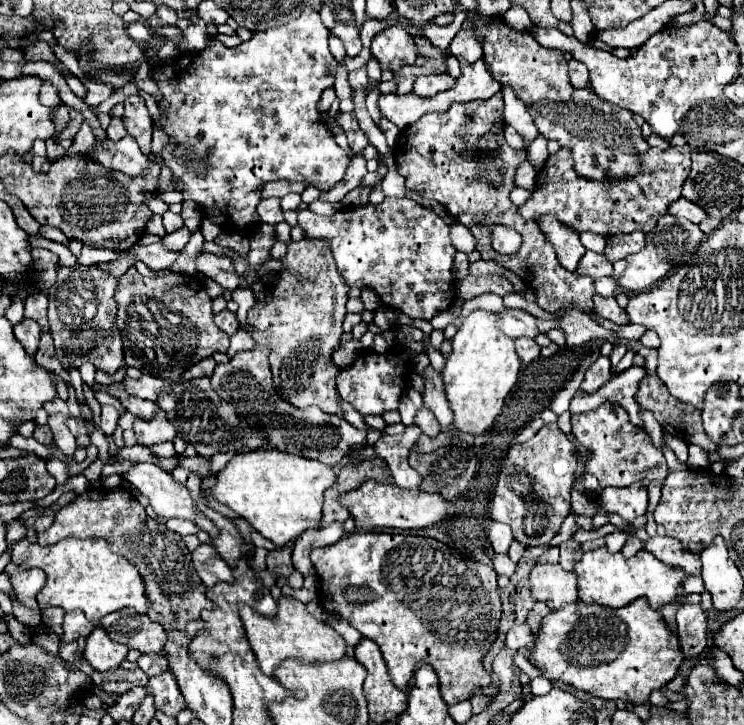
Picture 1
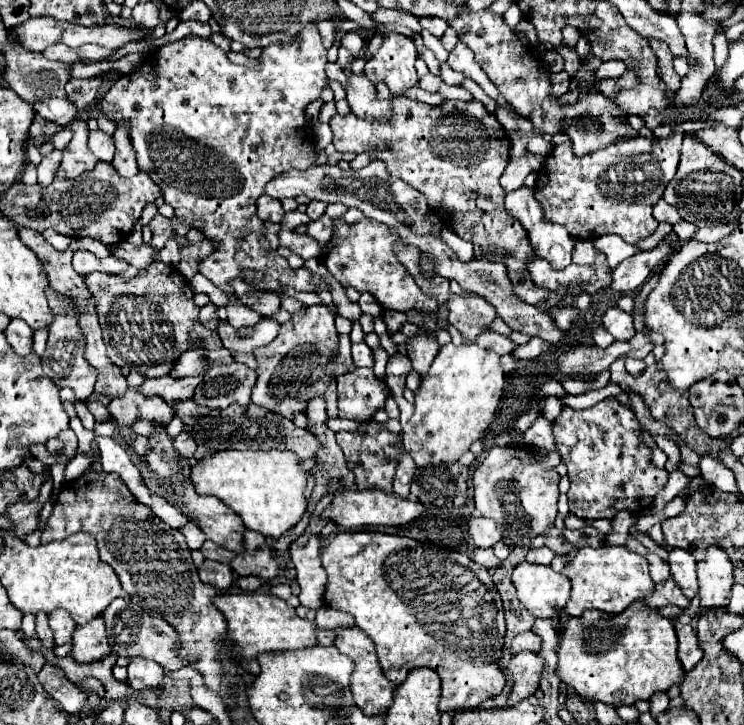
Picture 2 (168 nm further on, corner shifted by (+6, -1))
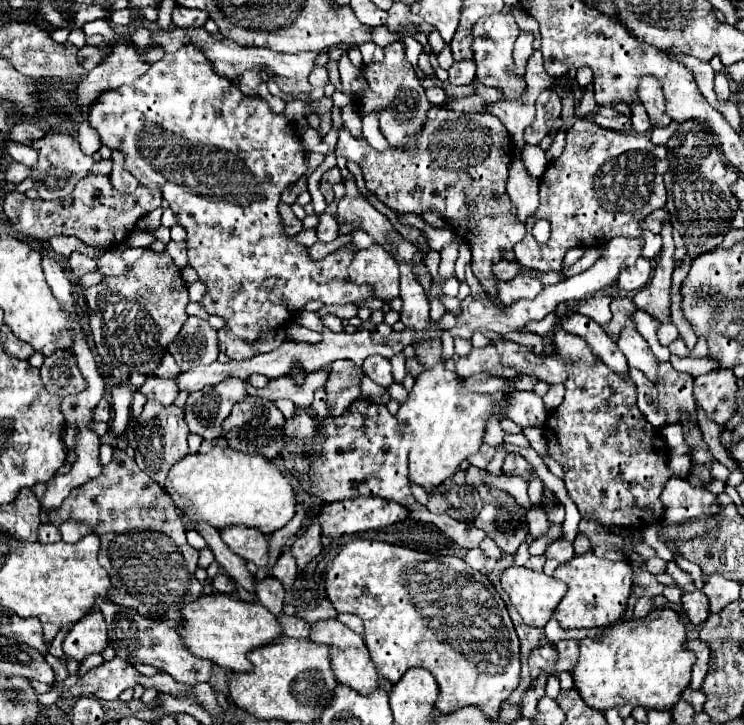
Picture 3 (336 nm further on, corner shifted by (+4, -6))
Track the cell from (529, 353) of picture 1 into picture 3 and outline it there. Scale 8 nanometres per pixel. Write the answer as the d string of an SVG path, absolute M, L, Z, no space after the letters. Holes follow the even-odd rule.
M484 346L484 348L472 348L468 356L460 358L456 362L456 372L462 378L468 378L472 374L480 374L486 370L498 370L502 368L500 354L494 346Z

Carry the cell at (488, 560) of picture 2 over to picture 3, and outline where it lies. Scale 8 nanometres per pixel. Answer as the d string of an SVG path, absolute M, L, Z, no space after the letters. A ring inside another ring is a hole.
M472 548L472 550L468 550L468 554L464 556L464 562L468 564L468 566L472 566L474 570L484 570L484 562L486 562L486 554L480 550L480 548Z

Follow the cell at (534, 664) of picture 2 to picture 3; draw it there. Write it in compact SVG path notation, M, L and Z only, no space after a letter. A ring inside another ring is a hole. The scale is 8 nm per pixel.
M560 640L556 644L558 650L558 662L556 662L556 672L564 672L564 670L574 670L576 662L578 662L578 648L580 648L582 640Z

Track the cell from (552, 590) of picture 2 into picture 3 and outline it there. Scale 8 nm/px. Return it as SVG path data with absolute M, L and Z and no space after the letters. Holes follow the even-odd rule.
M522 566L506 568L500 576L500 584L522 620L536 628L544 628L552 618L556 604L566 594L564 582Z

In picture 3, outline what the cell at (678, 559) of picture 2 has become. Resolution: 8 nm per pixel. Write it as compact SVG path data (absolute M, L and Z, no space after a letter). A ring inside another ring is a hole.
M696 590L696 592L692 592L692 594L684 592L684 596L682 596L682 606L684 606L686 614L688 614L688 620L690 620L694 626L706 622L706 618L710 616L708 598L706 598L700 590Z

